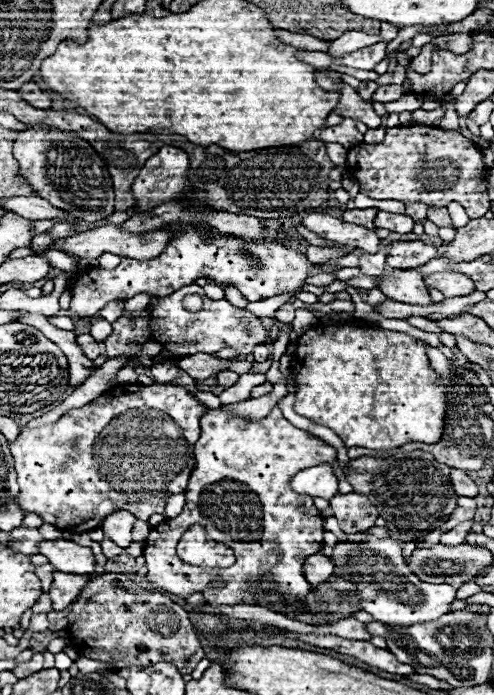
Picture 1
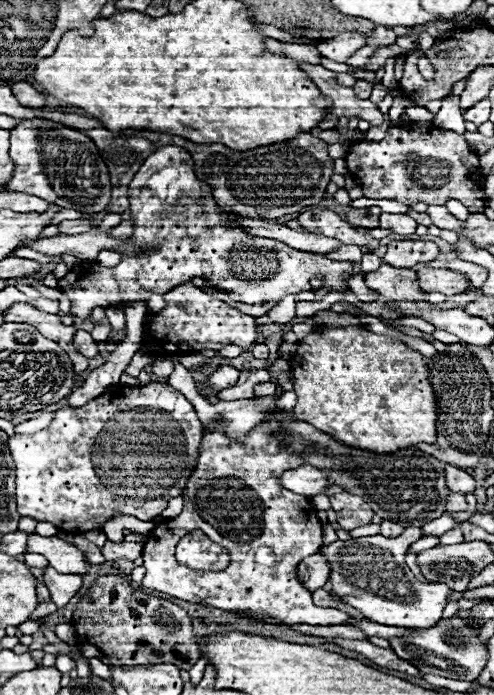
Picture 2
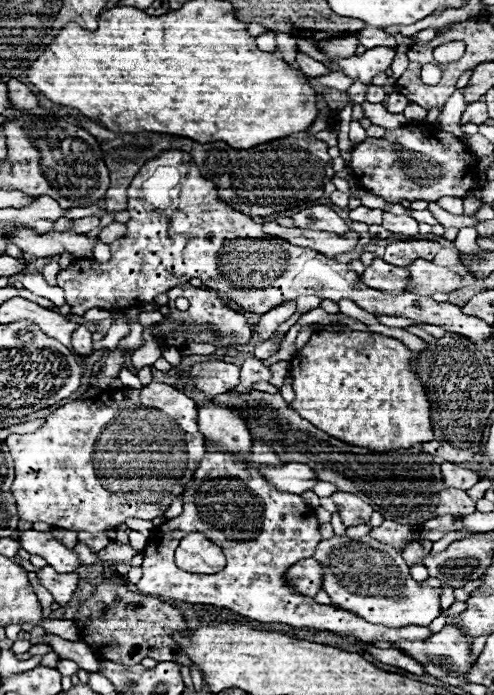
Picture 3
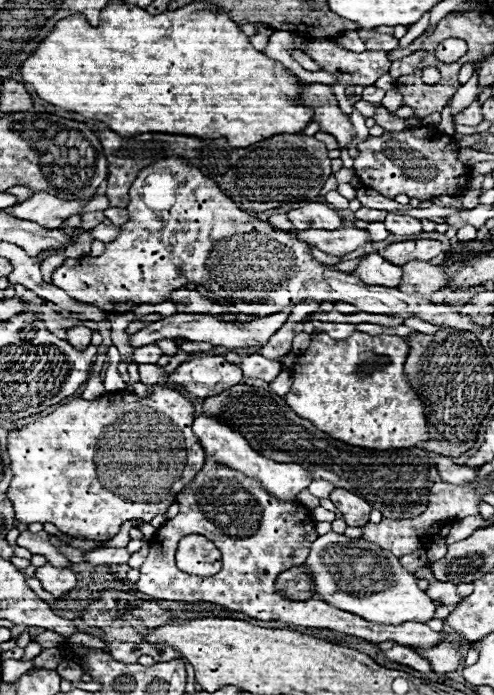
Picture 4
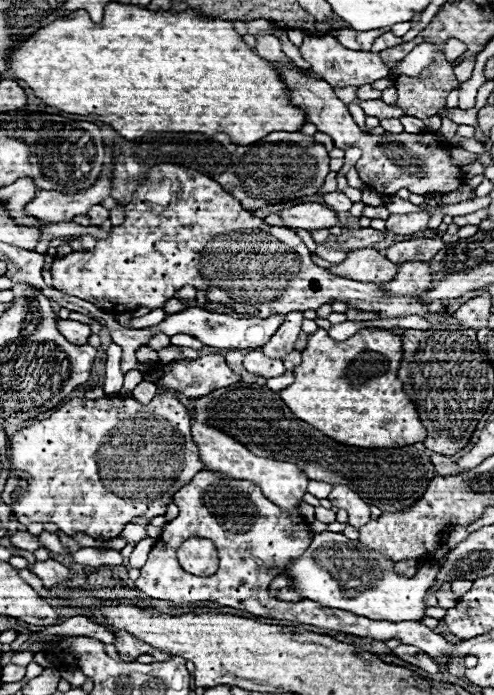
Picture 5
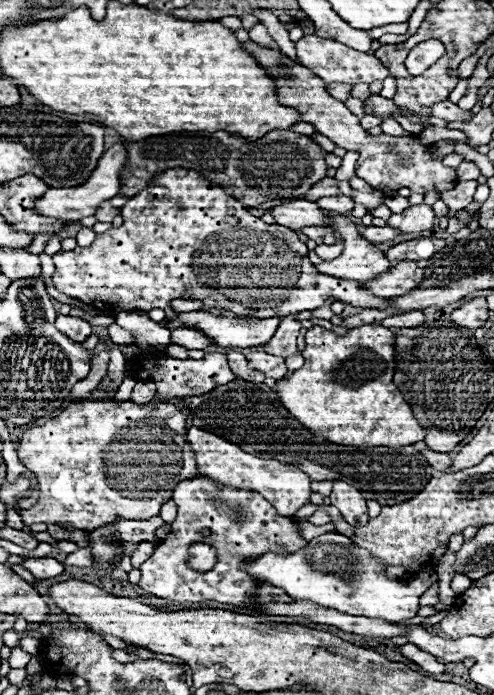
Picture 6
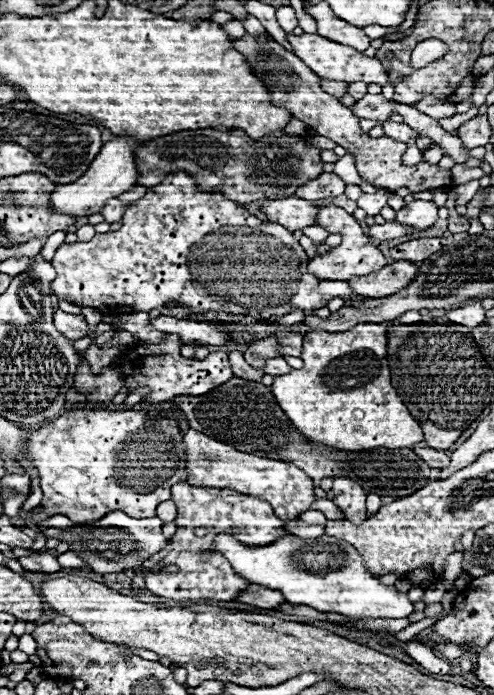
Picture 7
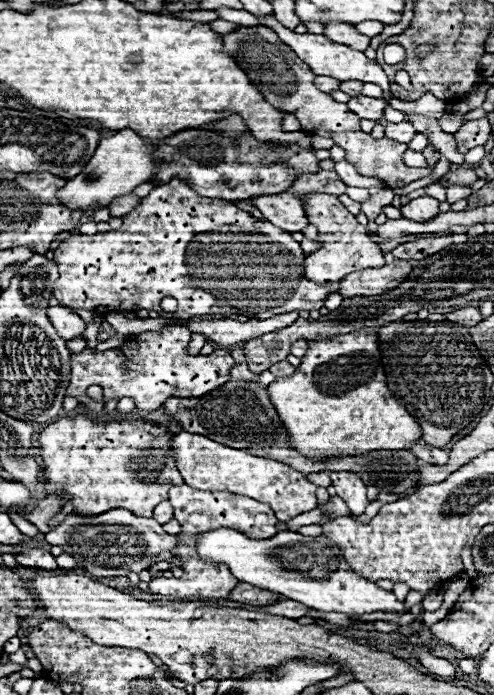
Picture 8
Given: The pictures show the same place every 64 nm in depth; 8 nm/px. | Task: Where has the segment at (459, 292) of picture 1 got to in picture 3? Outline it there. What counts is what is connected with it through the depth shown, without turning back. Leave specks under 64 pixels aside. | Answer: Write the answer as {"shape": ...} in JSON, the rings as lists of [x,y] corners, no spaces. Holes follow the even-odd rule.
{"shape":[[[414,260],[410,266],[410,290],[416,294],[424,294],[430,296],[434,292],[456,292],[462,288],[462,276],[444,268],[444,266],[436,266],[428,260]]]}

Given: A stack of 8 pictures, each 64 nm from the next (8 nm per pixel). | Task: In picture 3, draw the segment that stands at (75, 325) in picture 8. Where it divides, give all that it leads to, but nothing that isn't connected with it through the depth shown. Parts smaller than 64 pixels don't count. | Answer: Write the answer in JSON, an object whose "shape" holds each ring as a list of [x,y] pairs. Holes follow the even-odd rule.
{"shape":[[[80,326],[72,334],[72,350],[76,354],[80,354],[80,356],[90,356],[94,352],[94,348],[92,348],[92,334],[84,326]]]}

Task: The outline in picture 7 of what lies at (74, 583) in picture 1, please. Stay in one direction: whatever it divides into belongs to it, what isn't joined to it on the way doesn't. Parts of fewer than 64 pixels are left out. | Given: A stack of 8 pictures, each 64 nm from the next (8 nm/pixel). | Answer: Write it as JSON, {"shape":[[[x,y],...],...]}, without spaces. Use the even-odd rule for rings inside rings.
{"shape":[[[34,552],[30,554],[28,558],[20,558],[18,560],[24,570],[28,572],[42,572],[42,574],[54,574],[54,572],[60,572],[62,566],[58,564],[58,560],[50,554],[50,552]]]}

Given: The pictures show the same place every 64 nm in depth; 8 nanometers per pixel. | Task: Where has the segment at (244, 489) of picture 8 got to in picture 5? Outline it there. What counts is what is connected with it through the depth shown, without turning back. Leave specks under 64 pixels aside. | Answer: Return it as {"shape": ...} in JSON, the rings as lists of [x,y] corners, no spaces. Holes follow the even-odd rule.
{"shape":[[[202,422],[192,424],[192,438],[198,444],[200,460],[208,470],[224,472],[224,474],[230,474],[232,478],[254,482],[256,486],[262,488],[264,496],[268,500],[272,500],[274,504],[278,504],[282,510],[296,508],[298,506],[298,496],[302,496],[306,492],[306,486],[308,486],[310,478],[296,464],[276,462],[276,460],[254,456],[244,444],[236,442],[232,436],[224,434],[222,430],[216,430],[214,426],[204,426]]]}

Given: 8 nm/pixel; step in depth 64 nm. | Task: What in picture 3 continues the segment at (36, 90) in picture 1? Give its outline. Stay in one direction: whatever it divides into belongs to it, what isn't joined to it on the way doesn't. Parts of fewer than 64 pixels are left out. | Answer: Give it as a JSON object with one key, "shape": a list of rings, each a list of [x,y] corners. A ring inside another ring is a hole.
{"shape":[[[12,78],[8,82],[8,94],[10,94],[10,102],[16,110],[28,112],[28,110],[38,106],[38,98],[34,96],[34,92],[24,82],[20,82],[16,78]]]}

